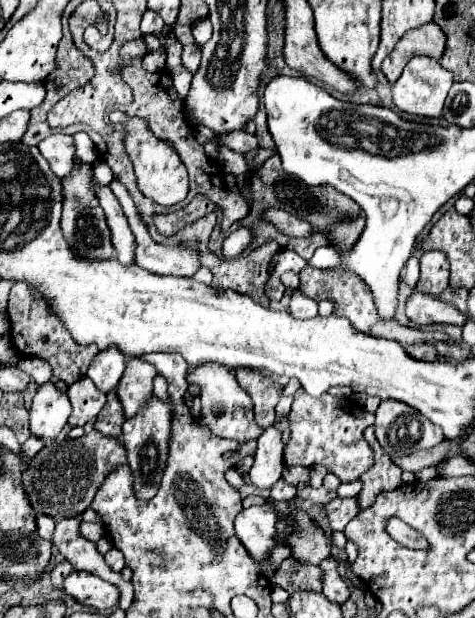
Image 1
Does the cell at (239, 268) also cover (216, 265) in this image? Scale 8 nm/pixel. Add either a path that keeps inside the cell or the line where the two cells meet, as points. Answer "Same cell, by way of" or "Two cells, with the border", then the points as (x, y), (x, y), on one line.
Same cell, by way of (231, 266), (219, 271)

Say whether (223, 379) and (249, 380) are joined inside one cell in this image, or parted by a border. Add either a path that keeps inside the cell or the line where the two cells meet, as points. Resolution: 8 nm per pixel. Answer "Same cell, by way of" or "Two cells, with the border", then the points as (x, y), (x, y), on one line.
Two cells, with the border (234, 371), (240, 387), (252, 398), (253, 412), (255, 413), (257, 424), (265, 430)

